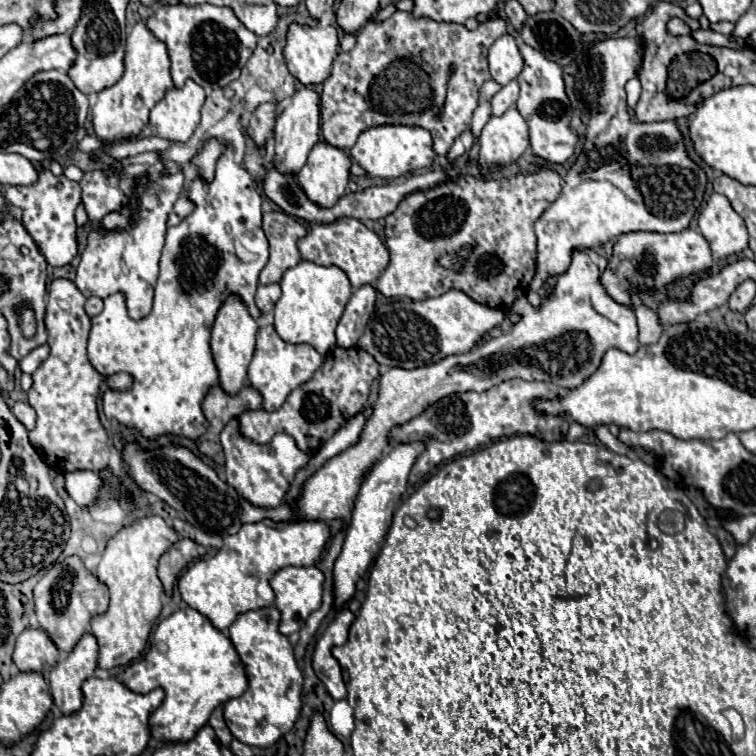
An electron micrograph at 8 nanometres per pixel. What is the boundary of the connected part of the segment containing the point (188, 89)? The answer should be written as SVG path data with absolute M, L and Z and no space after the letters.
M187 80L183 88L167 90L165 98L151 110L149 124L137 138L159 136L171 142L187 142L201 120L201 106L205 102L205 90L193 80Z

